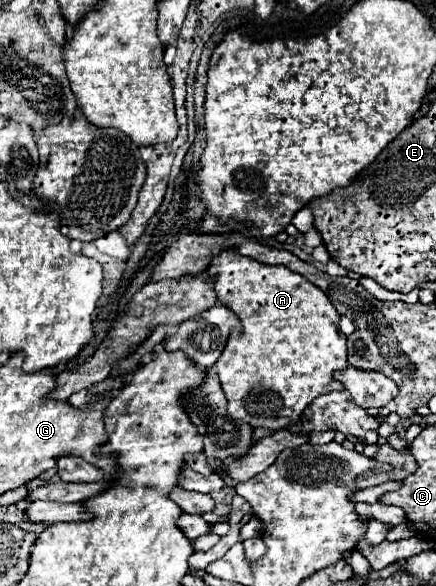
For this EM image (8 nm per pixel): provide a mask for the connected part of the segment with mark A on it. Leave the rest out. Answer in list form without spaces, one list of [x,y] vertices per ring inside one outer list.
[[[235,249],[221,251],[213,257],[213,263],[207,267],[207,275],[215,281],[213,289],[217,299],[237,313],[241,321],[241,327],[231,331],[221,357],[215,363],[221,387],[229,401],[229,415],[235,421],[277,431],[295,425],[303,409],[317,395],[339,389],[333,373],[347,367],[347,337],[339,331],[341,315],[319,287],[287,267],[257,263],[255,259],[239,255]]]

